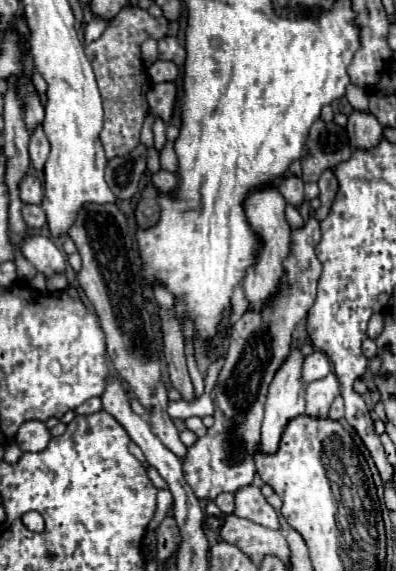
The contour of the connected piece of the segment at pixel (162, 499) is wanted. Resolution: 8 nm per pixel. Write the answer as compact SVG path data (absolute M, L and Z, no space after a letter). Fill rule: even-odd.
M159 490L157 492L157 512L155 512L153 520L149 522L149 530L155 532L159 528L161 520L167 516L167 510L171 508L171 500L173 500L173 496L171 496L169 490Z

